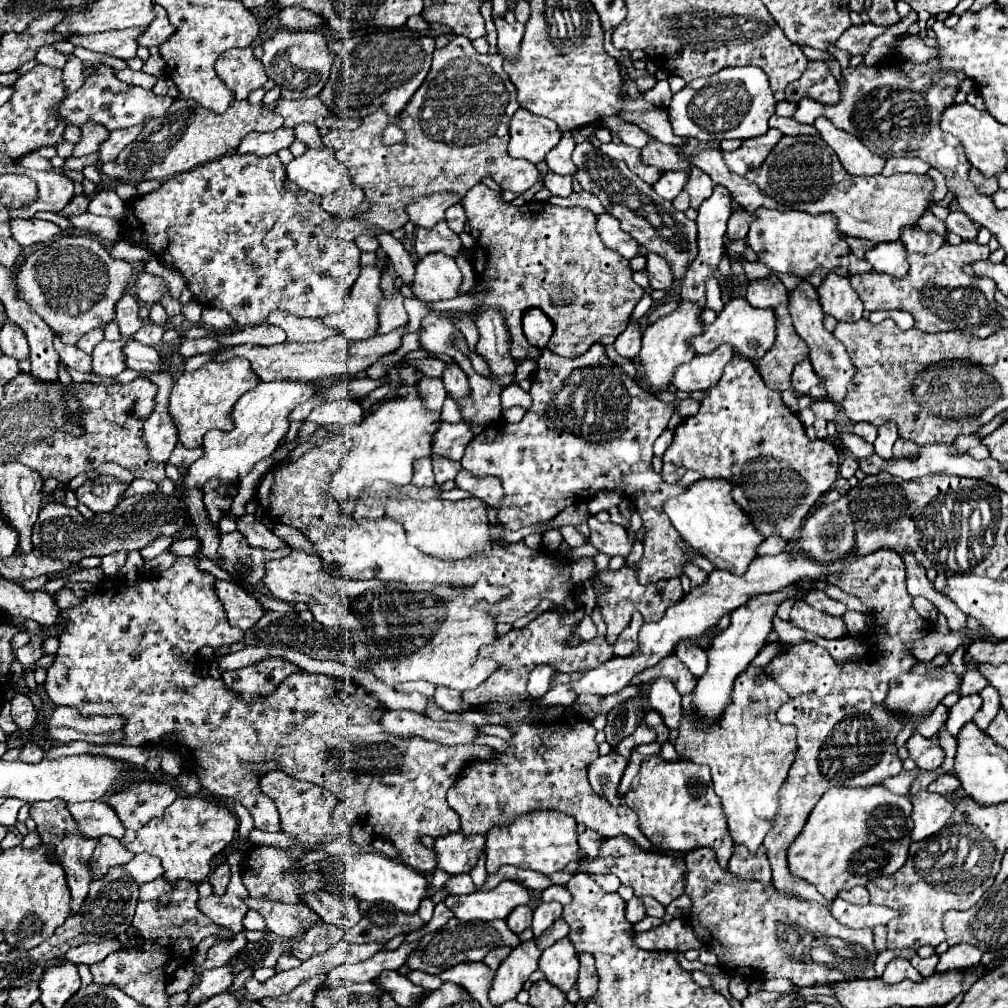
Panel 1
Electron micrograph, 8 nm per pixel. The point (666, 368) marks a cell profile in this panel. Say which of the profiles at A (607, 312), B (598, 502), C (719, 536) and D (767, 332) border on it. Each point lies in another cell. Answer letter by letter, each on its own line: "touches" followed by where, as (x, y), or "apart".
A: apart
B: apart
C: apart
D: touches (695, 335)

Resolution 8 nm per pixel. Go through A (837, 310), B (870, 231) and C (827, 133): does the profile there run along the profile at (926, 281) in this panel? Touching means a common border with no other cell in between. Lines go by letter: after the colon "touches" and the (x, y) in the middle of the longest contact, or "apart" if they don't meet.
A: touches (856, 292)
B: apart
C: apart

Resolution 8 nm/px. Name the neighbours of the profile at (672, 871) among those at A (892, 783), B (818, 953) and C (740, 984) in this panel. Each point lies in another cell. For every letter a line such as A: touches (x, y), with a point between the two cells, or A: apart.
A: apart
B: touches (684, 874)
C: apart

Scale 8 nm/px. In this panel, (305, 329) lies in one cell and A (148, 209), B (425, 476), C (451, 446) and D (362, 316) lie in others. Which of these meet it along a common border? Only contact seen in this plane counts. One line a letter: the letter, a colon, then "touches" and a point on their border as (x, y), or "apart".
A: touches (291, 314)
B: apart
C: apart
D: touches (329, 326)

